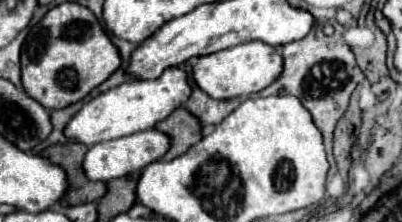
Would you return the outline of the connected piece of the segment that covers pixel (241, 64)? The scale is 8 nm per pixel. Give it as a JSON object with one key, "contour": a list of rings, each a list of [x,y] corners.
{"contour":[[[250,41],[226,51],[218,51],[208,57],[200,57],[192,67],[194,83],[212,99],[232,99],[240,95],[252,95],[268,87],[282,73],[282,55],[276,47],[262,41]]]}

